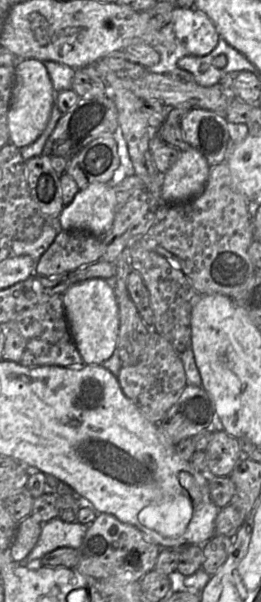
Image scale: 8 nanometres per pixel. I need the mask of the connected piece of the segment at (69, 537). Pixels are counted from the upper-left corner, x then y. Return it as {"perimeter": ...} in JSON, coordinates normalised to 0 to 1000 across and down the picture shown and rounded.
{"perimeter":[[[226,859],[161,870],[149,895],[88,935],[149,934],[169,922],[234,909],[307,912],[341,872],[257,869]]]}

